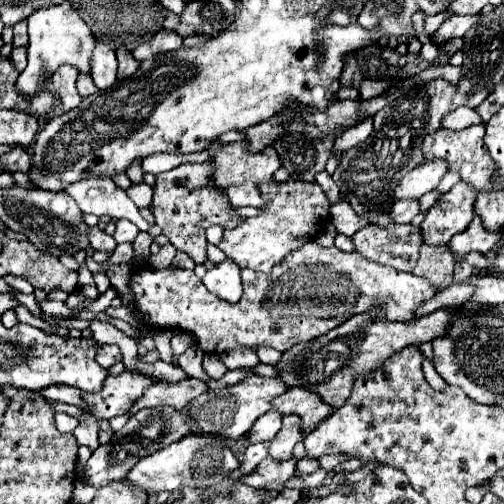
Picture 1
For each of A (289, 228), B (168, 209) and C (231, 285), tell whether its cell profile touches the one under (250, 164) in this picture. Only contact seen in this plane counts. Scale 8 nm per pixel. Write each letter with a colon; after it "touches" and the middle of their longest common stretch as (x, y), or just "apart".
A: touches (263, 193)
B: touches (220, 186)
C: apart

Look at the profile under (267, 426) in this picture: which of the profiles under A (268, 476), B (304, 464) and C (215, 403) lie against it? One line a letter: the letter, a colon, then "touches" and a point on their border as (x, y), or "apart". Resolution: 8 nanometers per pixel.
A: apart
B: apart
C: touches (258, 418)

